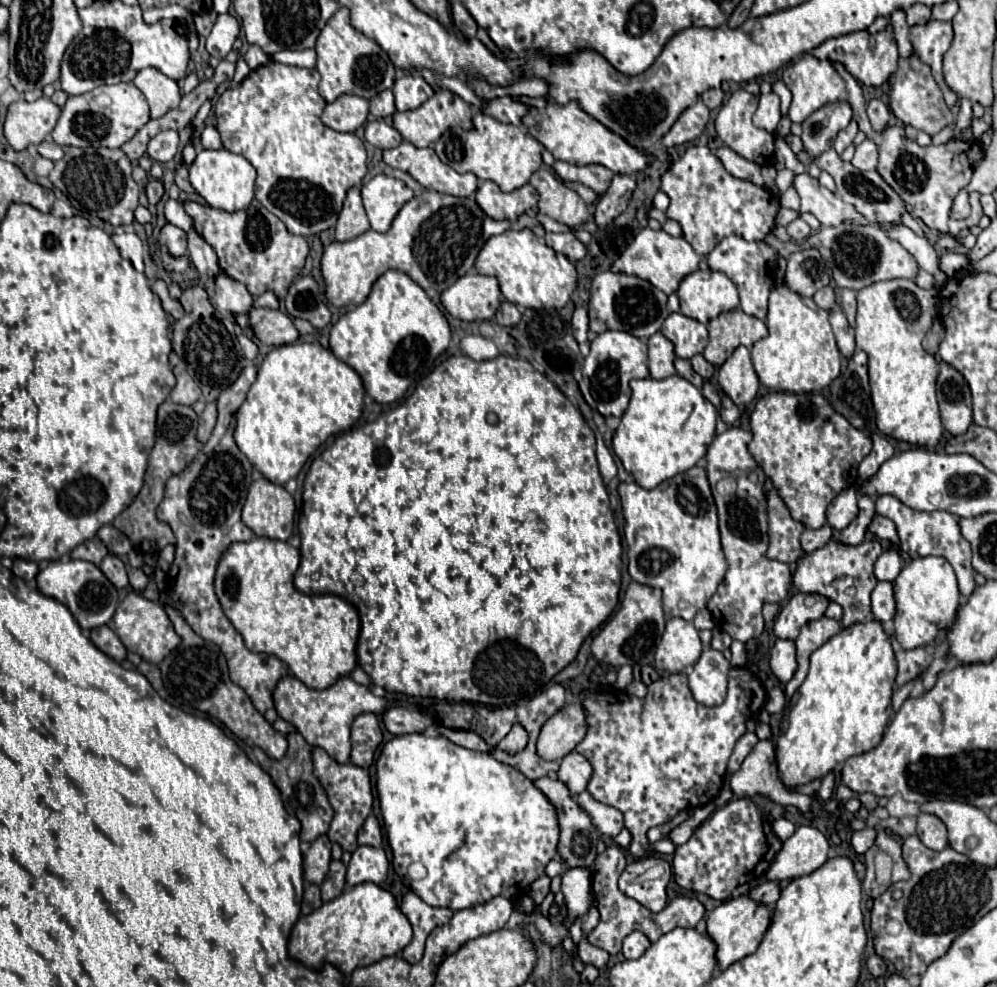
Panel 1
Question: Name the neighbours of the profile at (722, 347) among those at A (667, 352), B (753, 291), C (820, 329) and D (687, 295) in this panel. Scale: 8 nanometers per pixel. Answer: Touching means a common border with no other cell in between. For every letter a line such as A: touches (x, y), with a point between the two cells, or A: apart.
A: apart
B: touches (750, 314)
C: touches (763, 337)
D: touches (720, 314)

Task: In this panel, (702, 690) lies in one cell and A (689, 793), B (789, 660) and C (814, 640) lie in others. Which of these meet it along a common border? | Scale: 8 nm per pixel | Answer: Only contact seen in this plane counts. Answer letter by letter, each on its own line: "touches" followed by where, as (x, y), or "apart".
A: touches (704, 704)
B: apart
C: apart

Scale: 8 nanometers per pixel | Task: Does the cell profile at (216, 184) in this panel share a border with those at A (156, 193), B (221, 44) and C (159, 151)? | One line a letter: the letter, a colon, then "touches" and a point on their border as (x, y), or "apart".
A: apart
B: apart
C: apart

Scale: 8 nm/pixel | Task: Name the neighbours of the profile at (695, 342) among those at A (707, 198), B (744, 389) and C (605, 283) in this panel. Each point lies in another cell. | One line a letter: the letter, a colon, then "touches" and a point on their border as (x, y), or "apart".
A: apart
B: apart
C: touches (663, 322)

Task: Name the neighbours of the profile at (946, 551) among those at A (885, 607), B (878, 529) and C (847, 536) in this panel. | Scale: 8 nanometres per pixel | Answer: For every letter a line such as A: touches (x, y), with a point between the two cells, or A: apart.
A: apart
B: touches (894, 523)
C: touches (874, 505)

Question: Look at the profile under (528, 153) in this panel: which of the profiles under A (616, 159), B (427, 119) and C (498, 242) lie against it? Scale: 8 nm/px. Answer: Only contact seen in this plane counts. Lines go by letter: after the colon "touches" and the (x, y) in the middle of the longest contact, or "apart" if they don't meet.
A: touches (532, 136)
B: touches (458, 127)
C: apart

